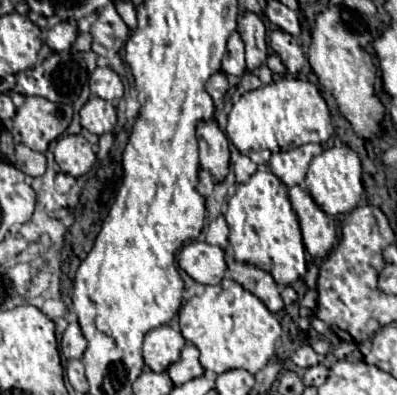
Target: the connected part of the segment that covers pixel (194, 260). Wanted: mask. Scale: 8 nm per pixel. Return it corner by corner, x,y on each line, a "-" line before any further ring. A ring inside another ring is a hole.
207,242
187,244
179,252
177,262
199,284
219,284
227,274
227,264
221,248

